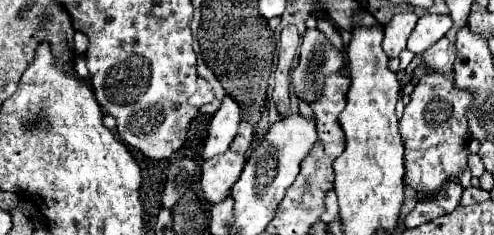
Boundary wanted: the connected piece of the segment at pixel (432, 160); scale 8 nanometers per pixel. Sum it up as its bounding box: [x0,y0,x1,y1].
[400,72,474,196]

